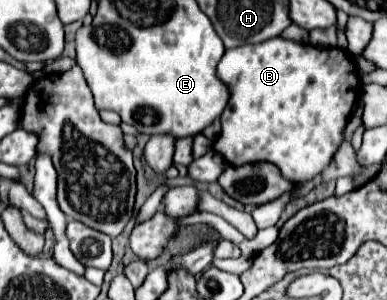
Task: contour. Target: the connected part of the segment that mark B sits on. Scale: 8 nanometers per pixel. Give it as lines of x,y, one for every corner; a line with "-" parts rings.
279,36
271,38
269,42
261,42
257,46
239,46
237,50
225,50
225,54
217,66
217,78
221,78
221,82
225,82
225,86
229,86
229,106
225,106
225,110
221,114
221,134
213,142
213,150
217,150
233,166
241,166
241,164
249,164
249,162
273,162
281,170
281,176
293,184
309,182
327,168
327,164
331,162
333,154
337,152
337,148
341,144
341,132
343,132
343,128
345,128
345,124
353,112
353,104
361,96
361,84
359,84
357,68
345,50
341,50
341,48
317,48
311,44
297,44
291,40
283,40

